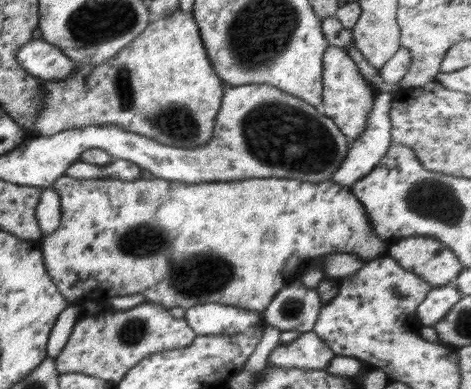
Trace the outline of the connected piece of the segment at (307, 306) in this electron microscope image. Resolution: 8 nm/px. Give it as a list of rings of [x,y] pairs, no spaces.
[[[295,281],[281,289],[262,311],[263,325],[272,325],[281,332],[307,333],[312,331],[322,306],[316,288]]]

